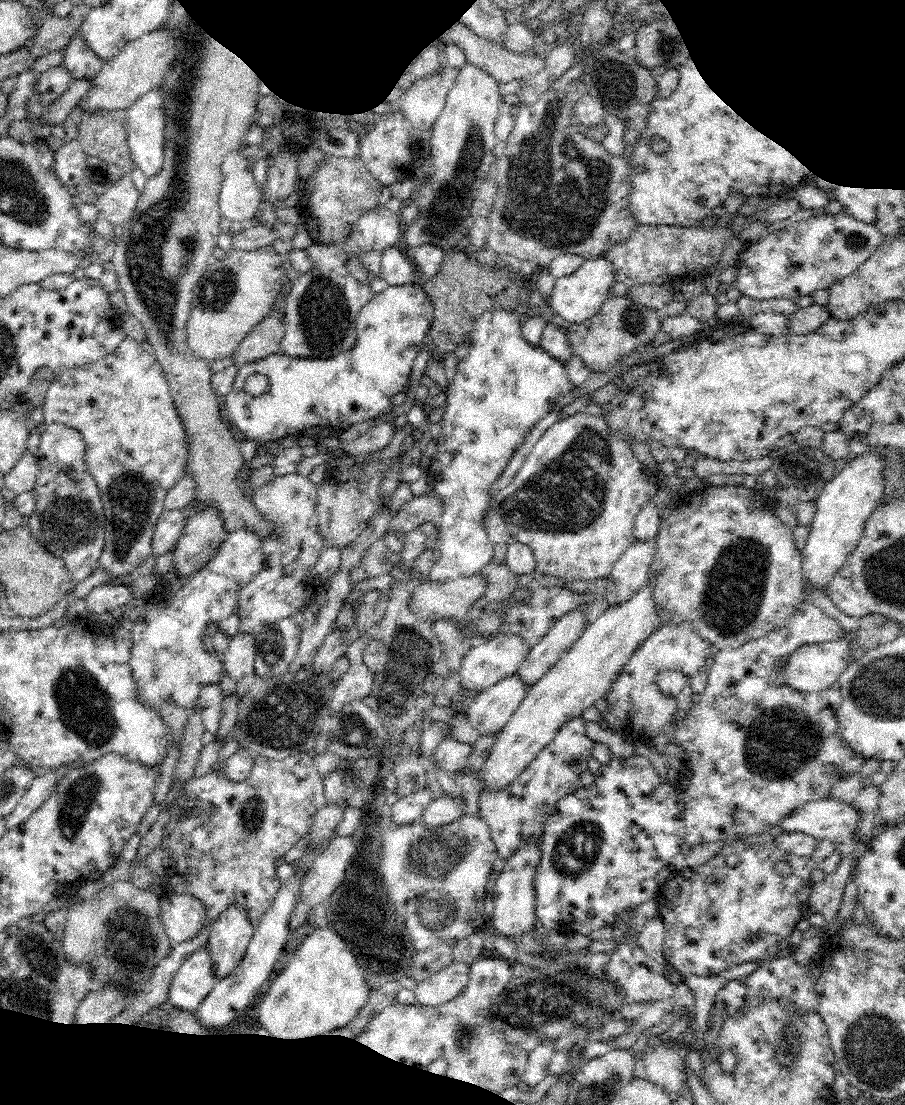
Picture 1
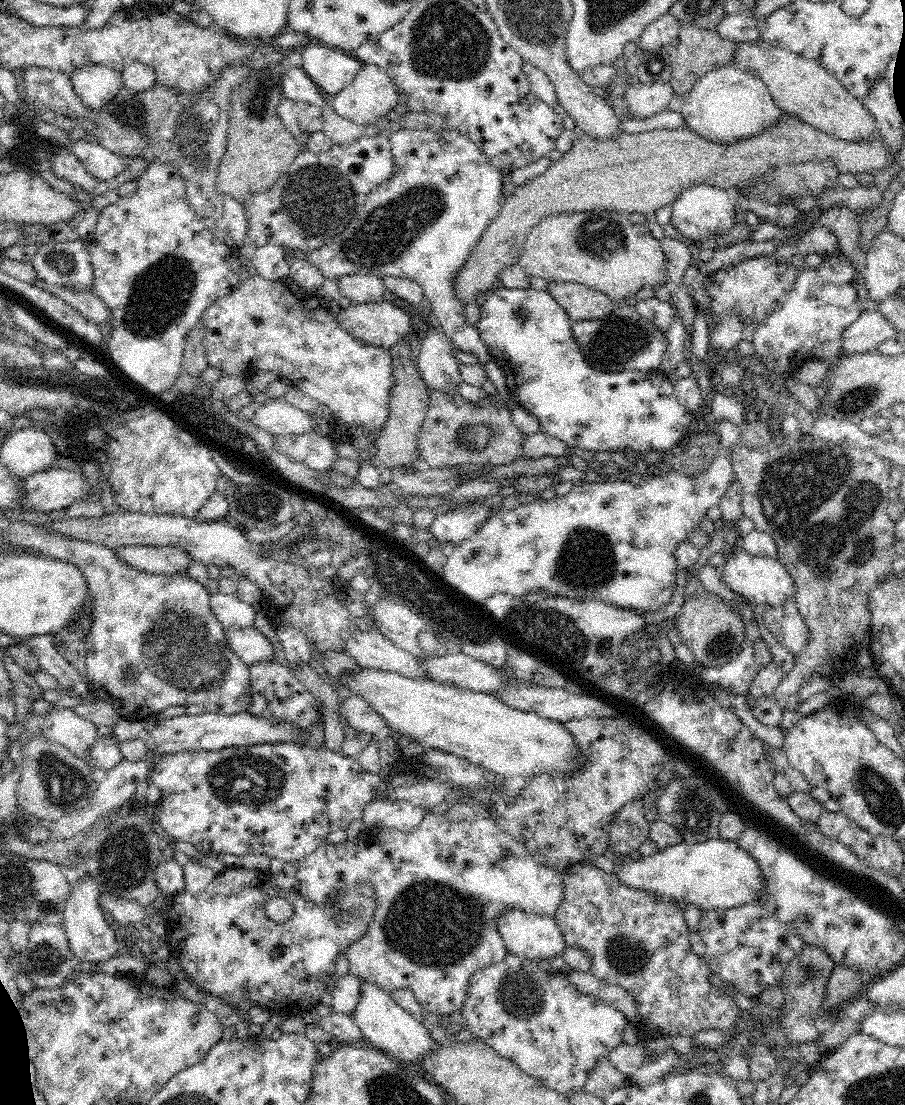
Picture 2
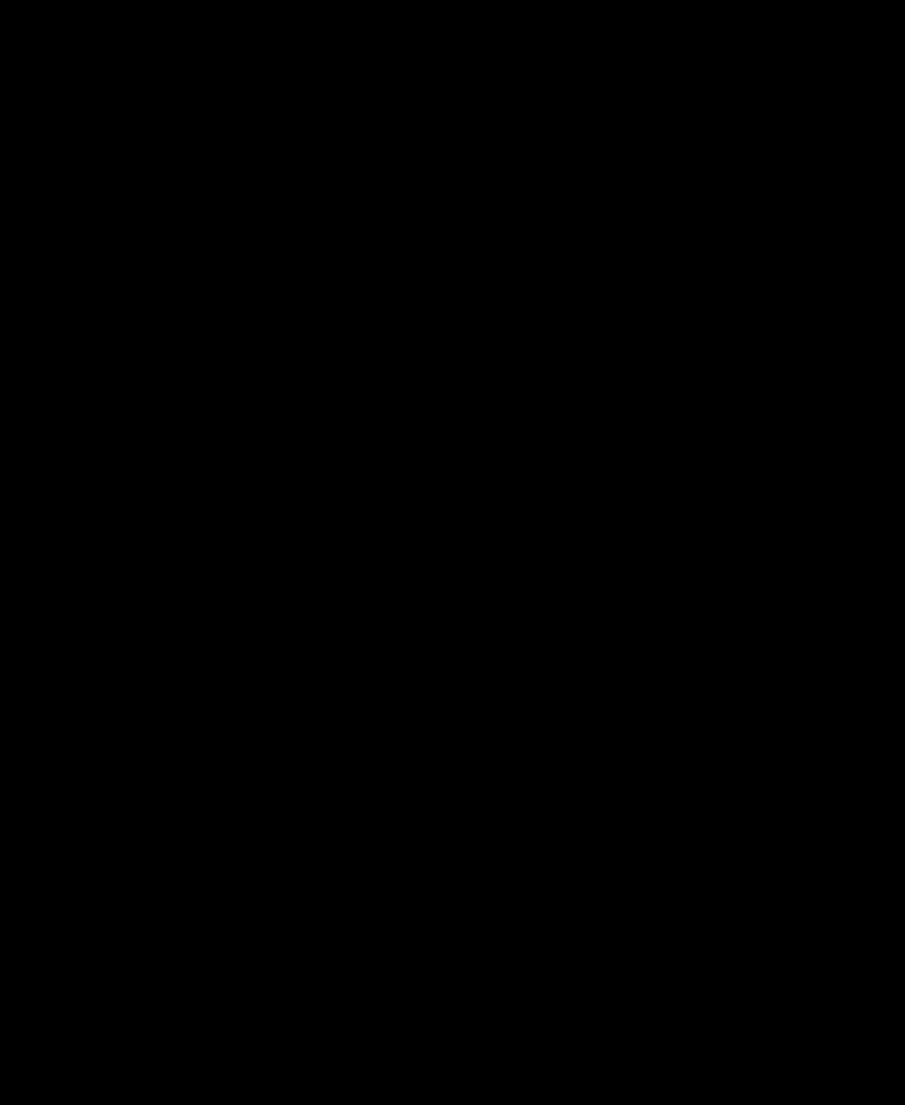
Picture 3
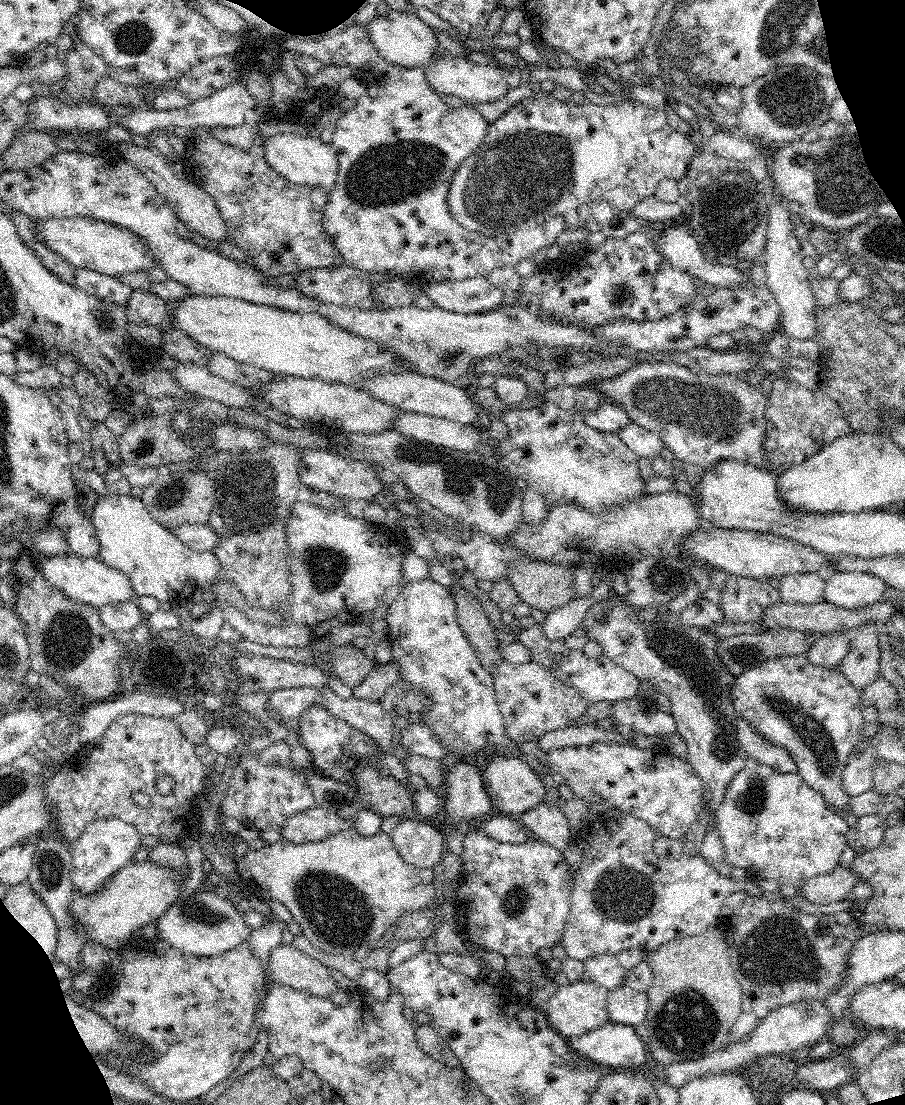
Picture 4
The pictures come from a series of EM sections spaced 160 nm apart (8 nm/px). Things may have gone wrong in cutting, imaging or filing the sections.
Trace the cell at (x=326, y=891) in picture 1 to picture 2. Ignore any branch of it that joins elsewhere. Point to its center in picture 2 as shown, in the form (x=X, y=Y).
(x=158, y=560)

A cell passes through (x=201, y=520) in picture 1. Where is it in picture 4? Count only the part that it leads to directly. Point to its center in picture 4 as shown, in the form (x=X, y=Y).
(x=514, y=788)

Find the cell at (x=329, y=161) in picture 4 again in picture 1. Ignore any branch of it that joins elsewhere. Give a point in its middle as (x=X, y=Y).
(x=814, y=668)

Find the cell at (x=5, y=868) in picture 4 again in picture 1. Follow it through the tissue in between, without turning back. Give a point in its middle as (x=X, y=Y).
(x=421, y=104)

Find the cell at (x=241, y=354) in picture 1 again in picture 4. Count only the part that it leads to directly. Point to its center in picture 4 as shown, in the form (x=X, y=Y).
(x=314, y=825)

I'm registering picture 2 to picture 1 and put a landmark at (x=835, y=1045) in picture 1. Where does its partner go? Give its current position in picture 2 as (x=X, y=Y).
(x=163, y=1100)

